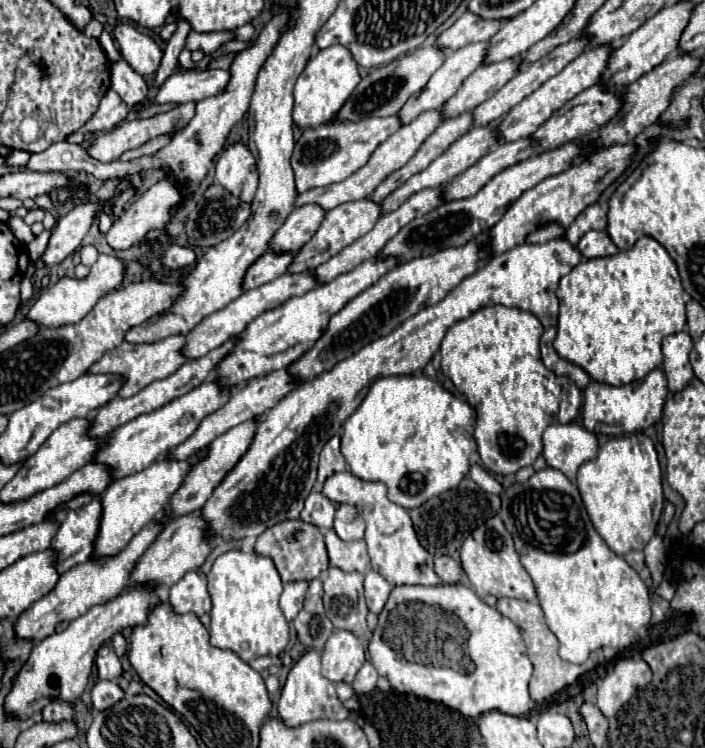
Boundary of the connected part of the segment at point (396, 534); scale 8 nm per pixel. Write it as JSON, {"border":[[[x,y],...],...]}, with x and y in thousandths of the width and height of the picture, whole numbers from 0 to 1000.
{"border":[[[488,628],[462,639],[457,650],[457,663],[477,674],[499,674],[519,698],[519,727],[528,749],[528,759],[542,767],[553,781],[599,781],[618,783],[624,775],[616,765],[613,743],[596,730],[584,695],[579,684],[548,666],[548,650],[542,644],[519,644],[505,639],[499,631]]]}

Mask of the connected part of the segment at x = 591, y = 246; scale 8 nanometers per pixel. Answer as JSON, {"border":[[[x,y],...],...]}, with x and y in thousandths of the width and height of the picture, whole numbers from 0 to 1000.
{"border":[[[837,307],[831,310],[823,324],[820,324],[820,334],[828,345],[848,345],[848,342],[865,342],[874,340],[877,332],[871,329],[871,324],[865,321],[865,316],[860,310],[845,310]]]}

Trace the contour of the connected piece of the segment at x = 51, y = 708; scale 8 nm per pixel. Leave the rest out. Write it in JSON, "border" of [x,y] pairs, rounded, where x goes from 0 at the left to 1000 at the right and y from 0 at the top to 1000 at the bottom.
{"border":[[[71,939],[62,949],[60,949],[60,963],[79,968],[79,965],[91,965],[91,963],[102,963],[105,960],[105,947],[94,939]]]}

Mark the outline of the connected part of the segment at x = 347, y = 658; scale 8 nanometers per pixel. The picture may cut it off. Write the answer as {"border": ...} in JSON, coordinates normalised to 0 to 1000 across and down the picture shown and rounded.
{"border":[[[477,842],[457,869],[457,904],[468,912],[499,914],[516,882],[519,872],[513,858],[494,842]]]}

